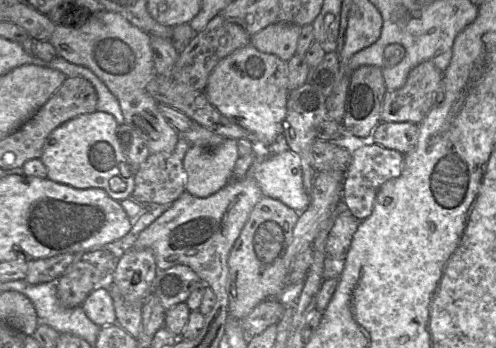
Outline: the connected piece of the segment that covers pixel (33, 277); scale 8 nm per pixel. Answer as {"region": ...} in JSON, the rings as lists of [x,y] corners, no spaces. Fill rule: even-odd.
{"region":[[[66,253],[44,259],[30,260],[24,280],[31,285],[57,281],[76,257],[77,254]]]}

